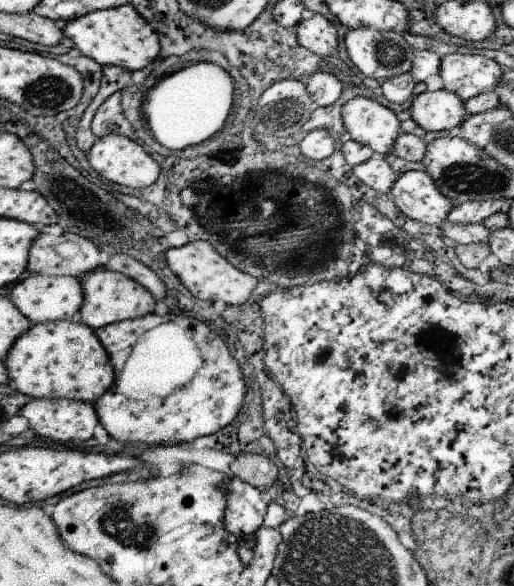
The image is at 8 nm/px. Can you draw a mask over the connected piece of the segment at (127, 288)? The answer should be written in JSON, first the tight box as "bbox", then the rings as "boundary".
{"bbox":[76,268,156,330],"boundary":[[[97,268],[89,274],[81,276],[81,284],[84,290],[85,303],[79,310],[76,319],[81,323],[89,325],[89,328],[97,330],[108,327],[111,324],[128,319],[143,318],[145,314],[153,313],[156,298],[145,289],[139,281],[124,273],[113,272],[113,270]]]}

